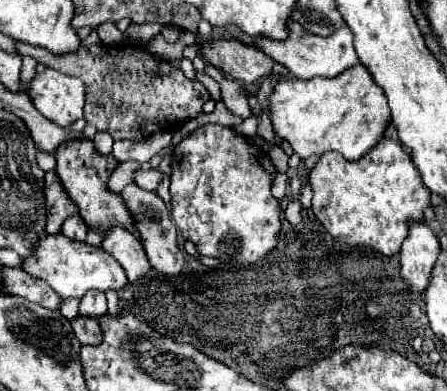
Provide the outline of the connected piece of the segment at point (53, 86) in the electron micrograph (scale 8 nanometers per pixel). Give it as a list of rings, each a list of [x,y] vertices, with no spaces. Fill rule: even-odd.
[[[47,69],[31,81],[29,97],[35,109],[59,127],[67,127],[83,117],[85,87],[77,77]]]

